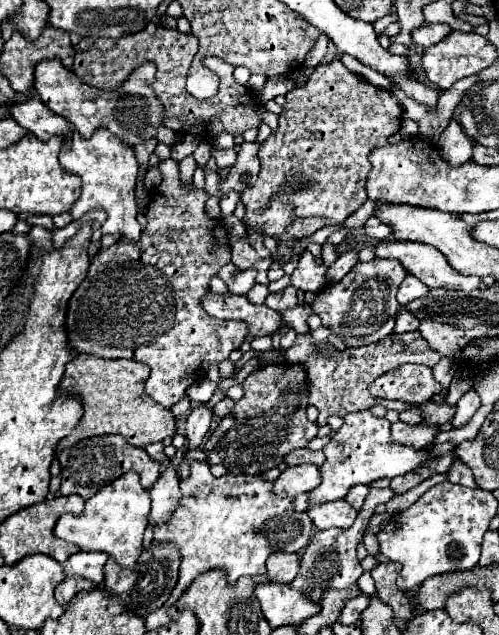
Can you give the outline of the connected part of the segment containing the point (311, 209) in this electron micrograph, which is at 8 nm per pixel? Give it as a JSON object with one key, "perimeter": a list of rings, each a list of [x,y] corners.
{"perimeter":[[[341,60],[319,64],[309,82],[293,88],[285,98],[287,104],[279,116],[279,128],[261,144],[259,150],[259,178],[241,194],[241,202],[245,204],[243,224],[263,236],[277,240],[277,250],[271,254],[271,260],[281,264],[293,260],[295,242],[309,238],[323,226],[345,222],[347,216],[361,208],[361,204],[367,200],[365,180],[371,170],[367,156],[375,146],[387,144],[387,138],[401,128],[399,100],[391,92],[369,84],[359,74],[349,72]]]}

